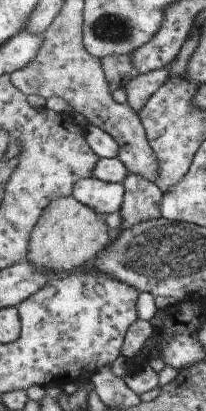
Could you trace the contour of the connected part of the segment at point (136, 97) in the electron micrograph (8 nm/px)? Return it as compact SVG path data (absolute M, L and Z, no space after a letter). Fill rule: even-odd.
M171 62L165 65L163 69L138 74L123 86L126 95L125 103L136 115L144 107L149 96L167 79L167 71L170 65Z

